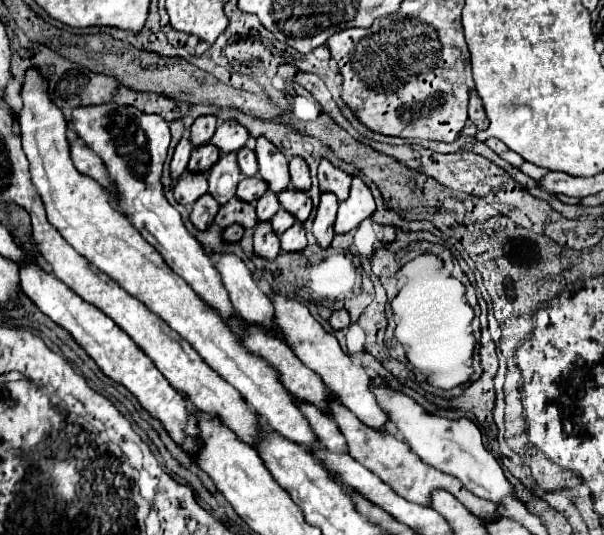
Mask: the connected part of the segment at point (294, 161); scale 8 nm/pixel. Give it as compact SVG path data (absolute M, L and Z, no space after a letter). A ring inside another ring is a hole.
M298 155L290 157L290 177L292 177L292 187L294 189L310 189L310 173L306 167L306 161Z

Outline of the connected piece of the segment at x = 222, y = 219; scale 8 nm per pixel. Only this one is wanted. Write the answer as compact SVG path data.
M232 197L226 205L220 207L220 211L214 217L214 223L218 223L220 227L228 227L232 223L240 223L242 227L254 227L258 221L254 205L252 203L242 203L242 199Z

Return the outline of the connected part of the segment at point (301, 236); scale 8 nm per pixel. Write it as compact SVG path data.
M296 221L290 229L286 229L280 235L280 247L286 253L290 253L290 251L302 251L306 247L306 231L304 231L304 225Z

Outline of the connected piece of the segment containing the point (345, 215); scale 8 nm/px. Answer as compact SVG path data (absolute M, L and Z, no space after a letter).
M354 175L352 177L352 187L350 187L350 197L346 201L340 203L338 209L338 217L336 217L336 233L346 233L356 229L366 217L370 217L374 213L376 205L374 205L374 197L368 189L368 185Z

